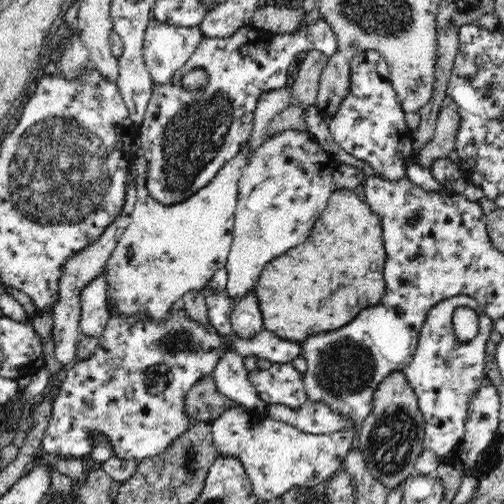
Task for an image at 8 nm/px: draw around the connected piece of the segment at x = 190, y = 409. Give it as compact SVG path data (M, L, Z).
M211 373L204 376L201 380L198 380L198 382L194 384L194 387L188 390L184 402L184 413L191 420L213 422L223 414L222 412L224 412L226 408L232 406L233 404L230 401L230 398L227 398L224 394L218 391L216 383L214 383L214 374Z

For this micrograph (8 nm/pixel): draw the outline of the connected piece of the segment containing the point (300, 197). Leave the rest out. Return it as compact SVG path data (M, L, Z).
M282 130L276 136L266 137L250 153L238 182L233 241L224 266L228 273L225 290L232 301L232 308L238 299L254 292L264 264L286 254L308 238L316 219L320 218L335 191L332 188L332 170L336 170L336 162L332 162L332 154L326 154L308 130Z

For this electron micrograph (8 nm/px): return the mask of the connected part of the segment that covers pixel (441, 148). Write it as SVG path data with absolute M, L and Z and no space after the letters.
M442 106L436 120L434 136L426 142L416 156L416 163L430 169L432 163L448 158L455 150L455 138L460 124L460 117L452 106Z

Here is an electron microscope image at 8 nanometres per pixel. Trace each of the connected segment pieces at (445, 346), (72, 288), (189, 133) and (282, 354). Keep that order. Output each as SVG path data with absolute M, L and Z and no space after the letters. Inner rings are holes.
M460 294L444 299L428 311L417 338L417 347L410 363L403 369L416 394L425 421L424 446L433 450L441 462L458 463L452 450L465 436L466 420L472 400L485 379L486 343L493 329L492 319L481 304L471 296ZM458 307L475 310L479 316L478 334L468 341L456 338L453 312Z
M129 172L126 187L127 193L123 209L114 219L114 222L108 226L90 246L86 246L86 248L83 248L80 252L76 252L76 254L68 258L68 260L64 262L64 266L62 266L62 272L60 272L58 282L58 300L53 306L53 327L51 334L53 334L55 346L54 356L65 368L74 364L80 357L77 342L79 333L82 332L80 330L81 308L83 305L80 301L81 293L92 280L104 274L107 260L112 256L122 233L128 228L132 220L131 216L132 212L134 212L137 200L137 188L134 187L132 178L129 178Z
M323 20L301 28L297 33L276 34L252 25L238 29L226 38L204 38L194 54L163 85L154 85L143 121L138 127L140 151L148 163L146 189L150 197L162 205L177 205L187 201L195 192L209 185L223 166L239 154L242 142L246 142L253 131L253 118L260 94L266 90L276 90L286 86L286 70L290 61L300 52L317 50L322 54L334 56L338 43L335 32ZM203 68L207 72L207 83L203 89L190 92L180 85L182 77L192 69Z
M266 329L246 340L232 332L229 342L242 357L256 356L279 364L293 364L294 359L304 358L301 343L280 338Z

